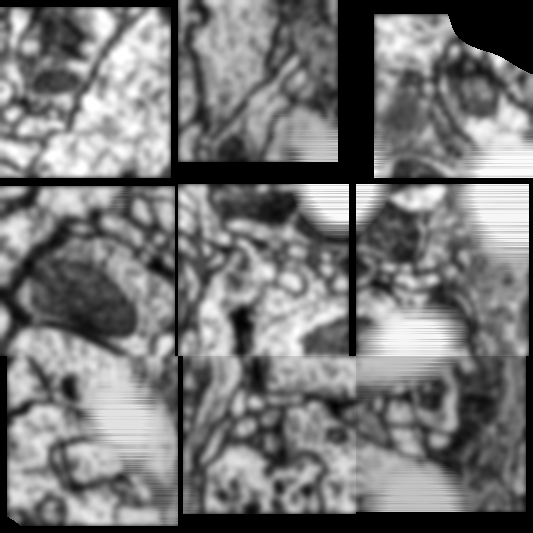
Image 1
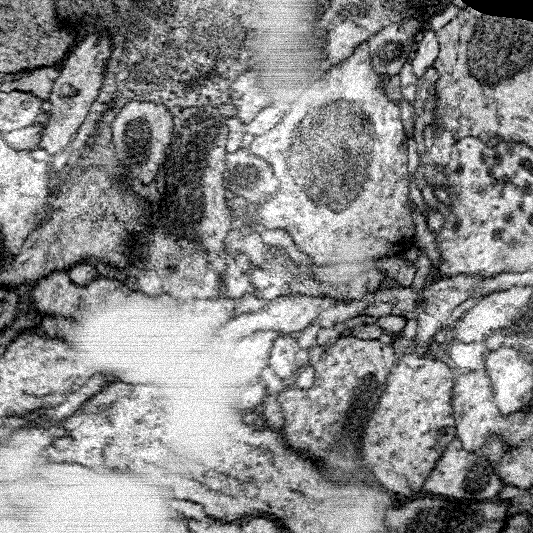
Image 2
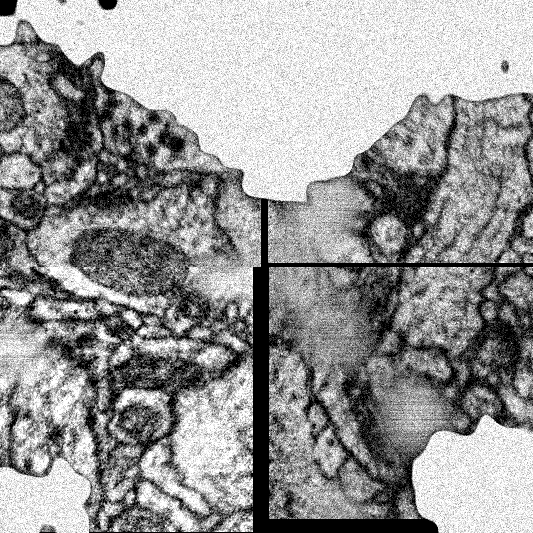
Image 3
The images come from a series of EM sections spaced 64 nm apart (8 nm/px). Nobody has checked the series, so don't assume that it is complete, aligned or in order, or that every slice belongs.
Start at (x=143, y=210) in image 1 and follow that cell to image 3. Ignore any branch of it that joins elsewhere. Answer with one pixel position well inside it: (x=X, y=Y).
(x=389, y=234)

